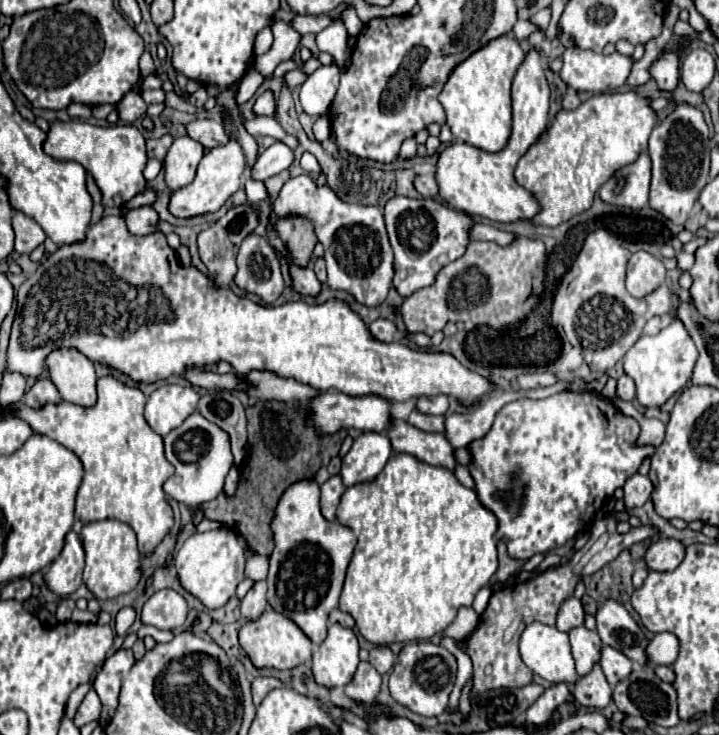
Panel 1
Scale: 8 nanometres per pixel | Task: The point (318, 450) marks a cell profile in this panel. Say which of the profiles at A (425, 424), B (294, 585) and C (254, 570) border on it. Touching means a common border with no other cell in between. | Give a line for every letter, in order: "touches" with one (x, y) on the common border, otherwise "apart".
A: apart
B: touches (276, 507)
C: touches (259, 553)

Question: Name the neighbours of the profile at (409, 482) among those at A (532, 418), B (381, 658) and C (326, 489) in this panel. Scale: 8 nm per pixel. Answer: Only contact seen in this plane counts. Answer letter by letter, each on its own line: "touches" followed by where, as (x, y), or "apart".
A: touches (489, 511)
B: touches (381, 645)
C: touches (338, 504)

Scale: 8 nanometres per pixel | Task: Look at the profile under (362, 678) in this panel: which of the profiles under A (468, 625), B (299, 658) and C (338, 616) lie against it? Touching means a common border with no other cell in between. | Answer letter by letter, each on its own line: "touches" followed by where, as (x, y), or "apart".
A: apart
B: apart
C: apart

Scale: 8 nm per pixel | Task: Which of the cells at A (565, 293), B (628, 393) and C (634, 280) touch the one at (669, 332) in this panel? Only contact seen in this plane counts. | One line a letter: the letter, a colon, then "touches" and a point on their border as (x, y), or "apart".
A: touches (633, 344)
B: touches (633, 381)
C: apart

